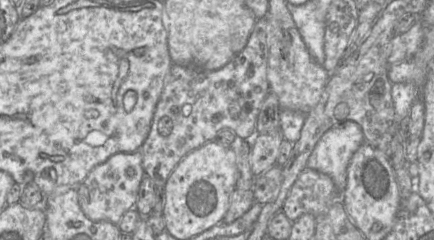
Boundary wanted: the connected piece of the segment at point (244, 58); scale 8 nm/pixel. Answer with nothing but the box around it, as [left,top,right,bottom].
[140,17,270,193]

